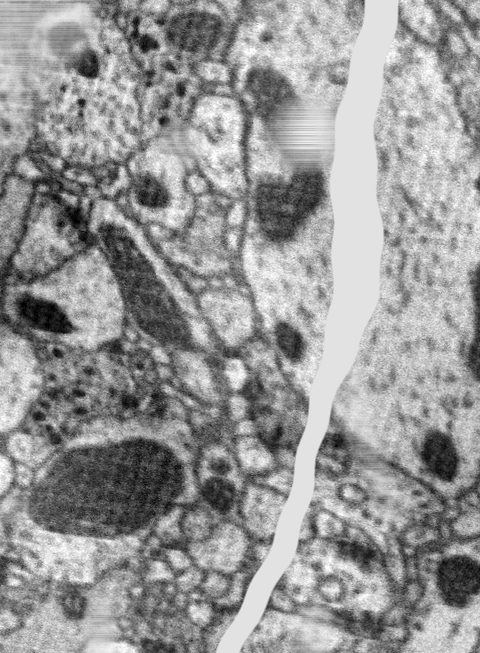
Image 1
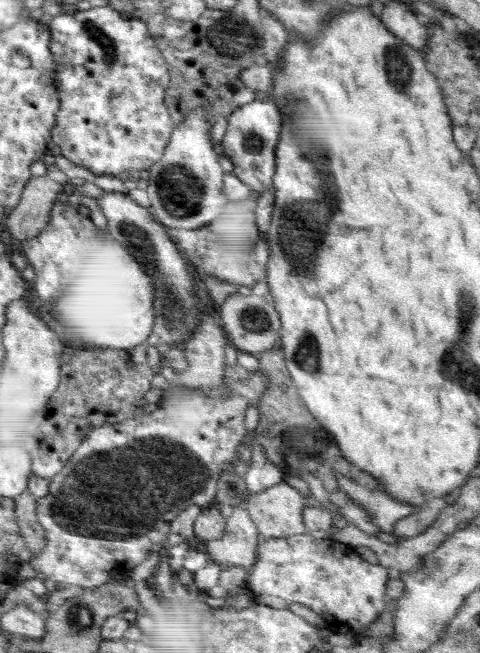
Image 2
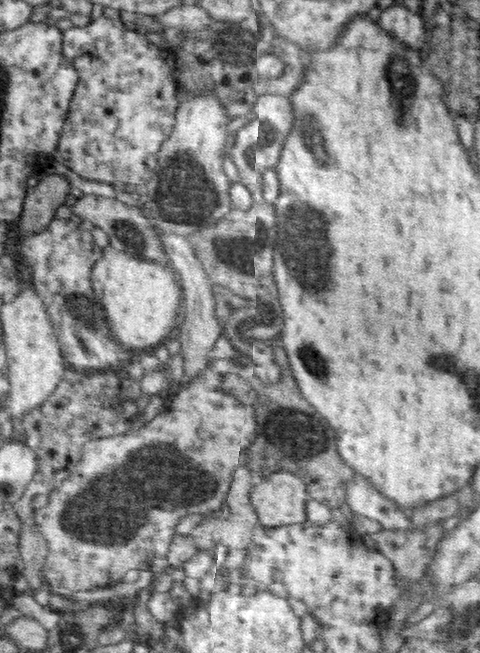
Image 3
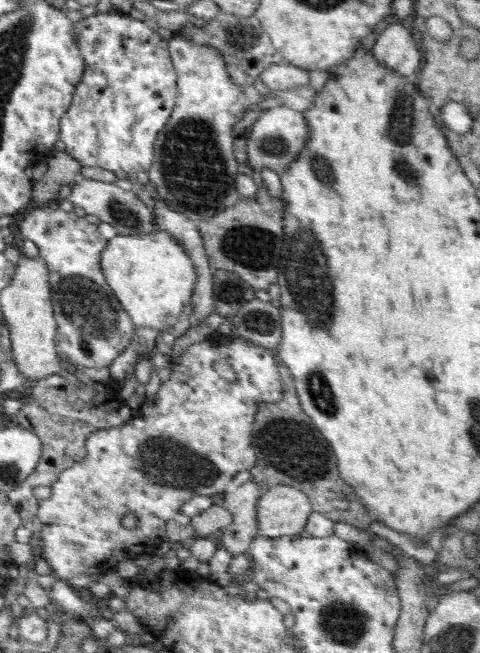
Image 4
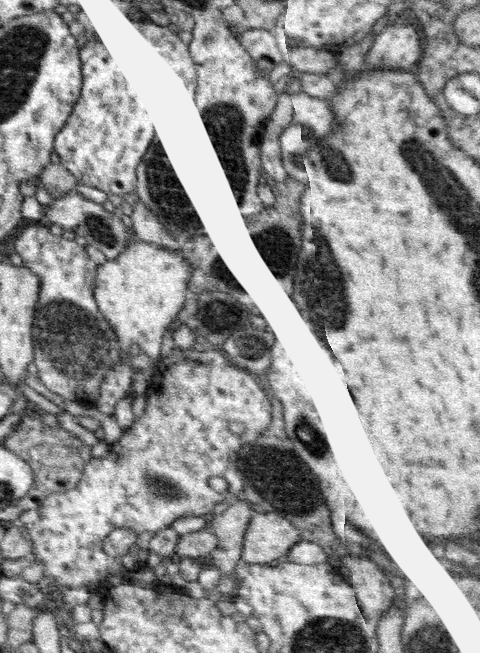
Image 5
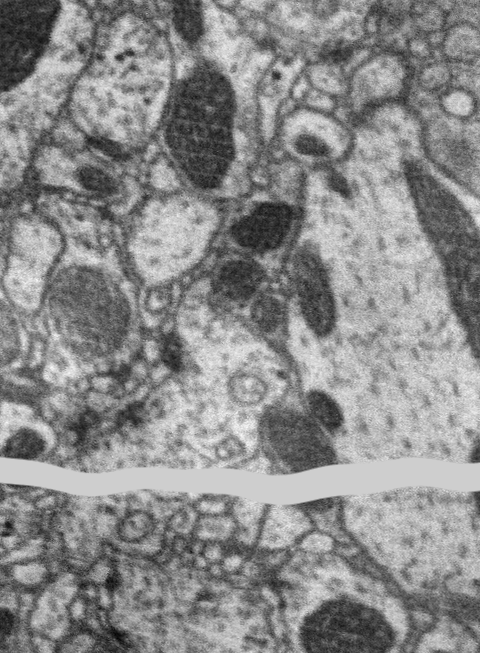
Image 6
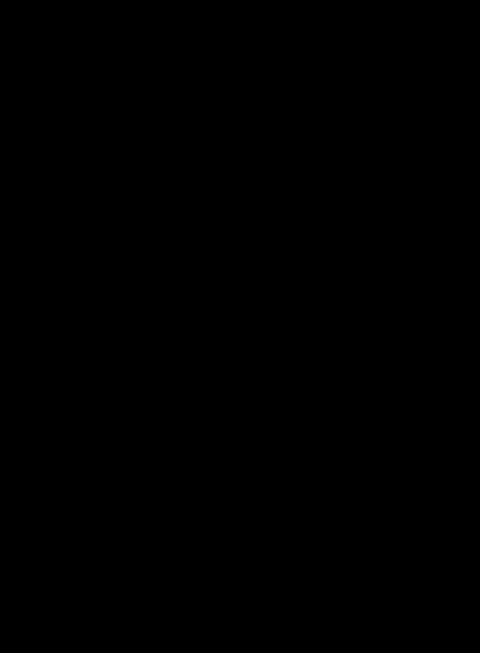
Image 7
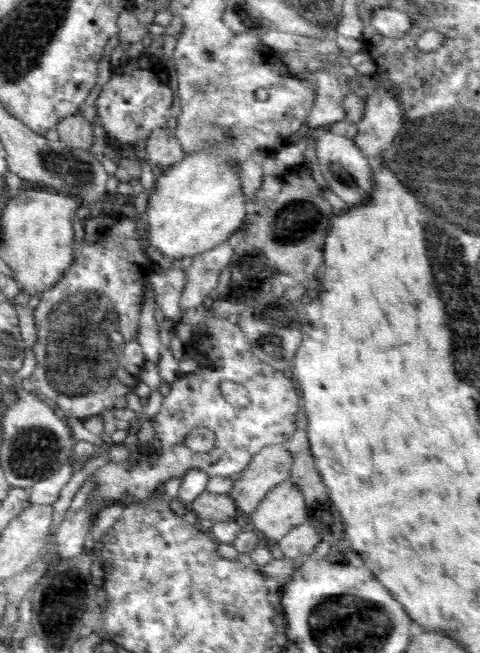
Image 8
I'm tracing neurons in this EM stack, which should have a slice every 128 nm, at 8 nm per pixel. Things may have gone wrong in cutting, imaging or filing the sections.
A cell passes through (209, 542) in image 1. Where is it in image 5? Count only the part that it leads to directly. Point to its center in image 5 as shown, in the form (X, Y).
(230, 526)

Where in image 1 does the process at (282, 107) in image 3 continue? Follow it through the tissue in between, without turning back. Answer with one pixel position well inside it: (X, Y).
(213, 134)

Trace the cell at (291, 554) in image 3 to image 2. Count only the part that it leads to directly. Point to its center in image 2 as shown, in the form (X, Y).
(349, 594)

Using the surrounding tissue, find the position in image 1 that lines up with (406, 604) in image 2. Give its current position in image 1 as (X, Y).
(430, 609)

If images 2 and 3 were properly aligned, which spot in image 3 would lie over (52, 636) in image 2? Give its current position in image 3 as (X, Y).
(52, 647)

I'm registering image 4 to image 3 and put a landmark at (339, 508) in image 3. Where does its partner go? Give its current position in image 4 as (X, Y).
(339, 519)

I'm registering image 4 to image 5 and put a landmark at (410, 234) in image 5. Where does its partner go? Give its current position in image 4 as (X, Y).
(402, 255)

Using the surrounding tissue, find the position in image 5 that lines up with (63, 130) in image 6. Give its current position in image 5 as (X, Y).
(55, 164)

